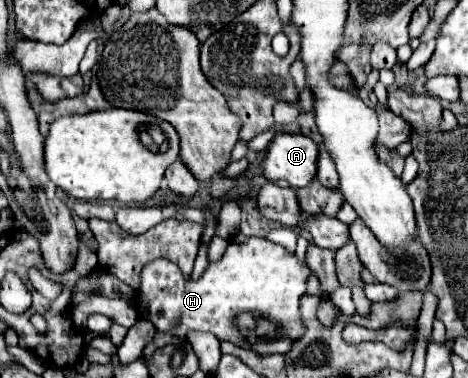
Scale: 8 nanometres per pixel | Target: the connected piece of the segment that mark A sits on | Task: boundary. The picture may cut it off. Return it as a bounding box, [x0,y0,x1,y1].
[261,130,317,188]

